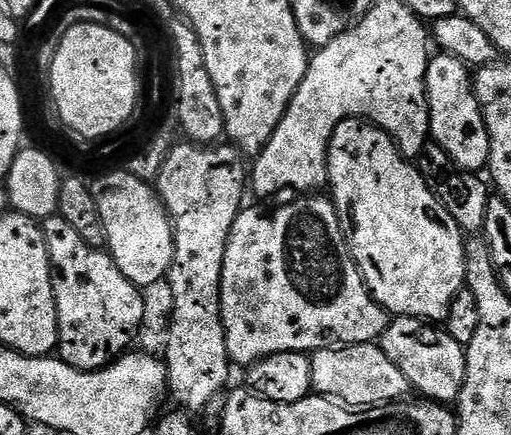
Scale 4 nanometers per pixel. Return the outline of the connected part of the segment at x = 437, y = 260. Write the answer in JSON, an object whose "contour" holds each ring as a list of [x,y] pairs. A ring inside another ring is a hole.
{"contour":[[[360,117],[344,119],[335,129],[335,133],[329,142],[329,181],[327,187],[328,190],[333,190],[331,198],[337,210],[337,216],[341,222],[341,228],[345,234],[351,257],[355,261],[357,268],[360,269],[361,276],[365,279],[367,289],[373,294],[374,301],[393,317],[420,319],[434,325],[444,324],[445,318],[449,316],[449,310],[455,301],[455,297],[466,286],[465,244],[467,239],[461,227],[455,221],[455,217],[451,217],[451,213],[447,213],[447,209],[443,209],[443,205],[435,197],[435,193],[431,193],[427,181],[423,181],[421,172],[406,156],[402,155],[401,150],[397,148],[397,142],[383,128],[376,127],[374,123],[369,122],[367,119]]]}

